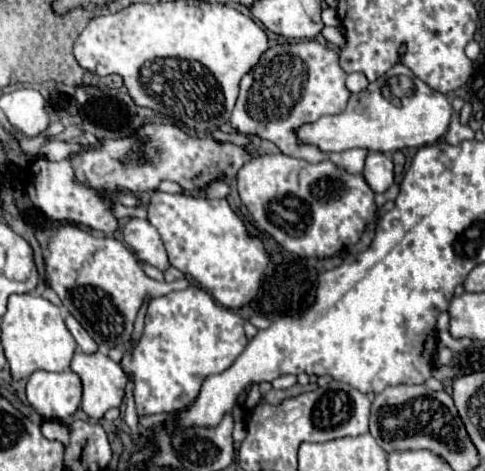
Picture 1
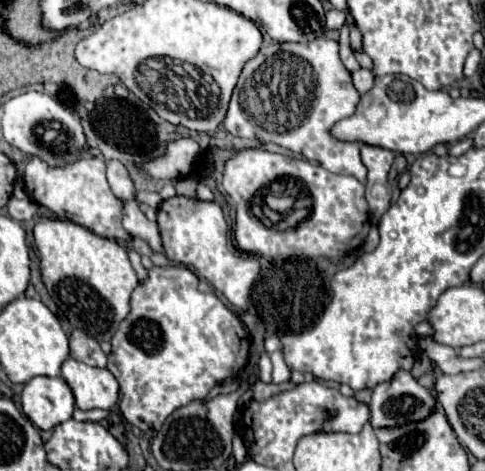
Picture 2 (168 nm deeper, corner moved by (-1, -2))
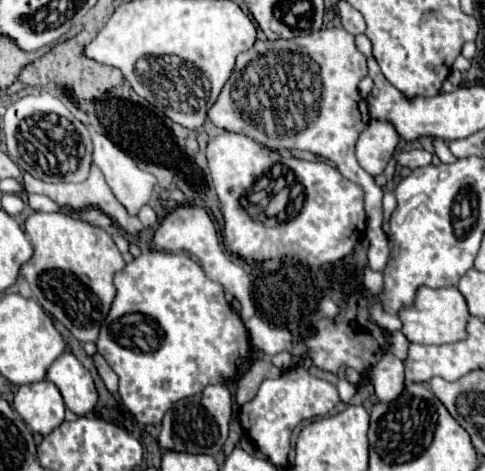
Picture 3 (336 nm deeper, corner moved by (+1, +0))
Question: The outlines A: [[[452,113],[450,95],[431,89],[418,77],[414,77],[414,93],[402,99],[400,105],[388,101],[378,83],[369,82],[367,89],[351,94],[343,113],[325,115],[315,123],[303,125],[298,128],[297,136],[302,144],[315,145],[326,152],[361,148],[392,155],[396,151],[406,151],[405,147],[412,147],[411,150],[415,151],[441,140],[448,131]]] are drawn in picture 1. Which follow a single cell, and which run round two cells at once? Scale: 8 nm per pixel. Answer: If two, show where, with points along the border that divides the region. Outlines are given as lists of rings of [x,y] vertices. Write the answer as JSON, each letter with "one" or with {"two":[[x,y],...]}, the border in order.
{"A":"one"}

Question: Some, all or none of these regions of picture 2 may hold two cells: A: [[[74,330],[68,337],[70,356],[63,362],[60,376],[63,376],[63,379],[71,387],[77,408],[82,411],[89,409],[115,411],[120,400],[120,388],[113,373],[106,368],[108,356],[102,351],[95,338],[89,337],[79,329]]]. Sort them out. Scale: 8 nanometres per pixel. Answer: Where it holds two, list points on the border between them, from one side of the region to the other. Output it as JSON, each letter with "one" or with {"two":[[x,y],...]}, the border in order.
{"A":{"two":[[70,356],[87,364],[105,368]]}}

